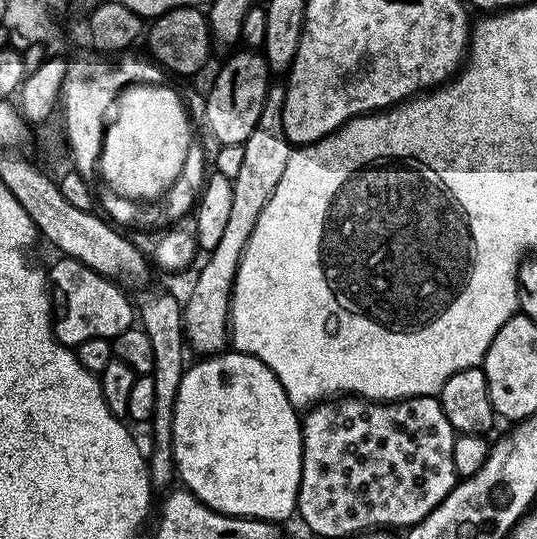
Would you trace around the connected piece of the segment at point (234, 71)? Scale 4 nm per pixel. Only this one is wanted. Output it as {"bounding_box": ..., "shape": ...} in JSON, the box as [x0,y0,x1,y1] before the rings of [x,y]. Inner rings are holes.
{"bounding_box":[206,50,272,145],"shape":[[[241,50],[235,56],[230,56],[222,64],[222,69],[214,76],[214,85],[206,96],[206,124],[210,127],[212,135],[218,139],[219,145],[245,144],[246,140],[254,132],[256,122],[260,118],[260,110],[264,110],[266,92],[272,86],[272,73],[266,65],[266,57],[258,50]]]}

